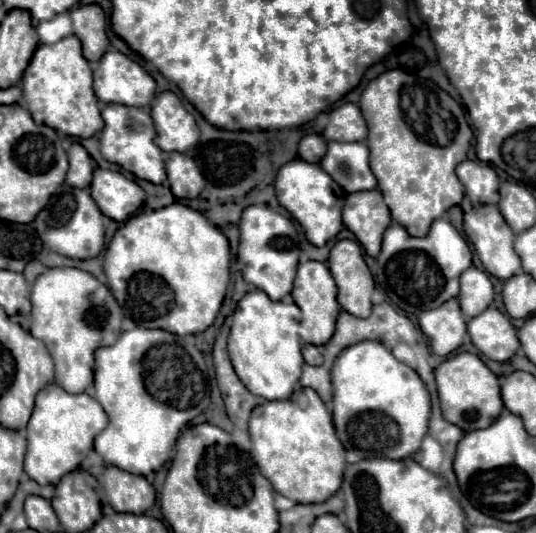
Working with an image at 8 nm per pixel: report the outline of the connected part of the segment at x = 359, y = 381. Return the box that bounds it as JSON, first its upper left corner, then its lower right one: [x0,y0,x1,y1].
[331,341,431,459]

